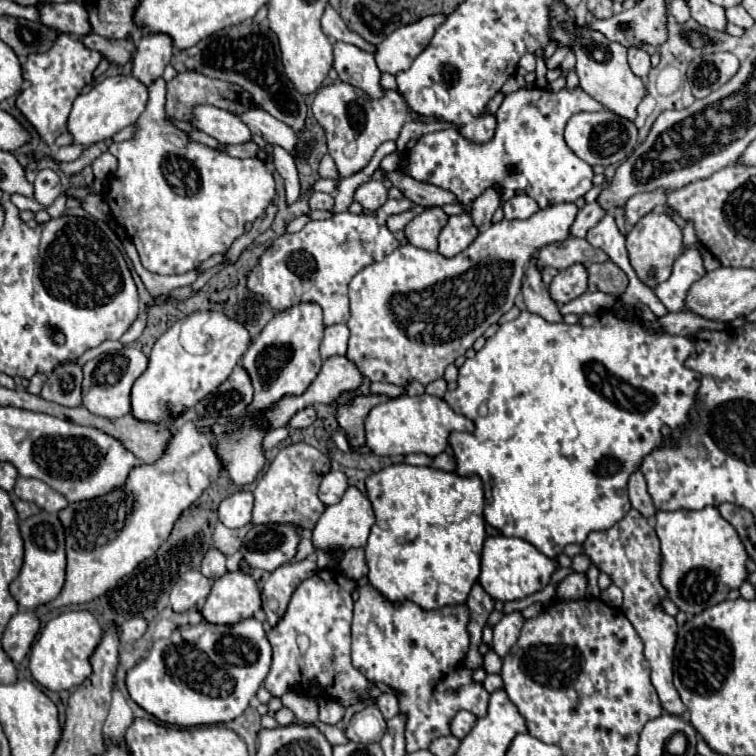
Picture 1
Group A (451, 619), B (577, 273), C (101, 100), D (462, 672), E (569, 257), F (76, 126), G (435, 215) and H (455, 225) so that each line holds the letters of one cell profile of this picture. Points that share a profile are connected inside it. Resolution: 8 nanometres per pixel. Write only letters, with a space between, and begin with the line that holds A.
A D
B
C F
E
G
H

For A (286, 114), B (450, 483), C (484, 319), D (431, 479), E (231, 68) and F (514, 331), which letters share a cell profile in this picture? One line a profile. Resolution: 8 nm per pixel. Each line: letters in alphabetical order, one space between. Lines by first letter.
A E
B D
C
F

